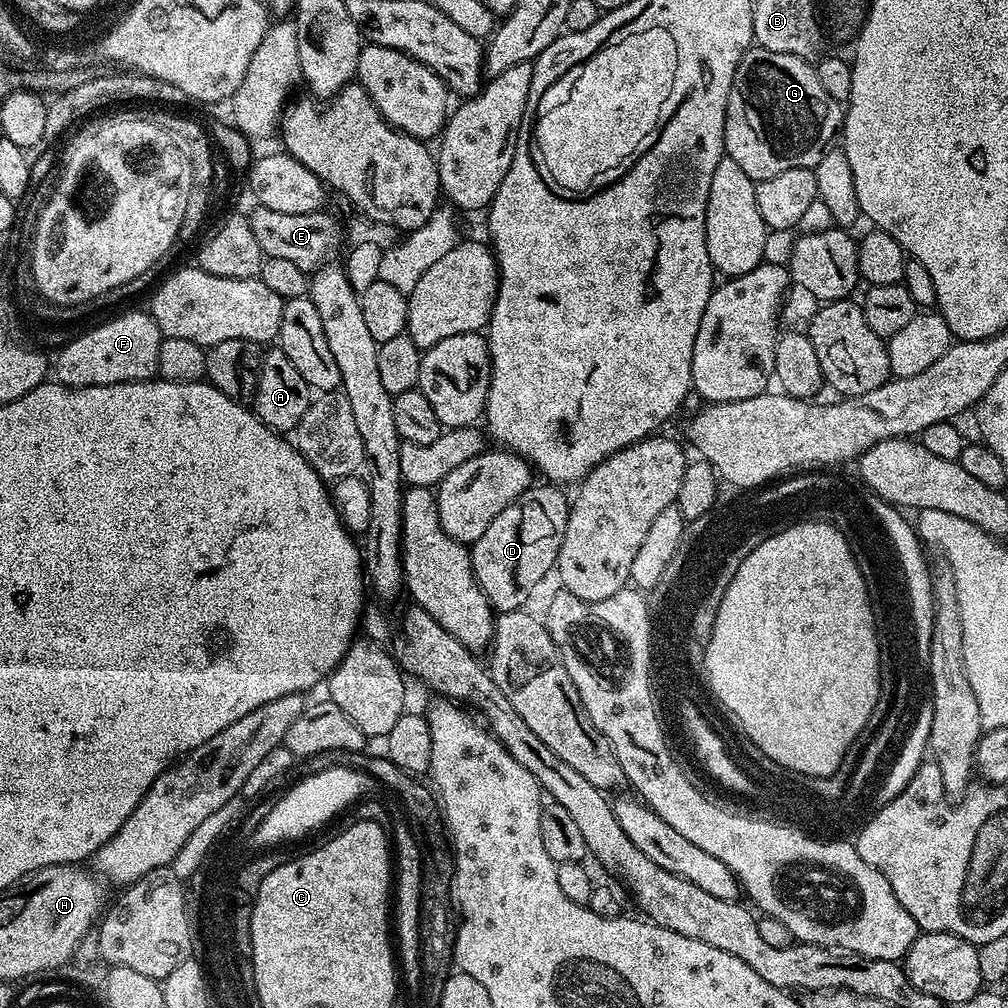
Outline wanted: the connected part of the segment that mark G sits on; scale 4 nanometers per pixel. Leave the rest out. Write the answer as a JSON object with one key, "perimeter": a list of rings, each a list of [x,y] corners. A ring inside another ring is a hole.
{"perimeter":[[[753,46],[744,55],[742,62],[738,62],[738,70],[730,86],[724,119],[724,150],[755,181],[774,178],[774,174],[783,174],[785,170],[814,169],[833,143],[831,140],[835,136],[837,139],[844,114],[841,101],[826,94],[826,89],[818,82],[815,67],[809,61],[794,54],[774,54],[774,50]]]}

